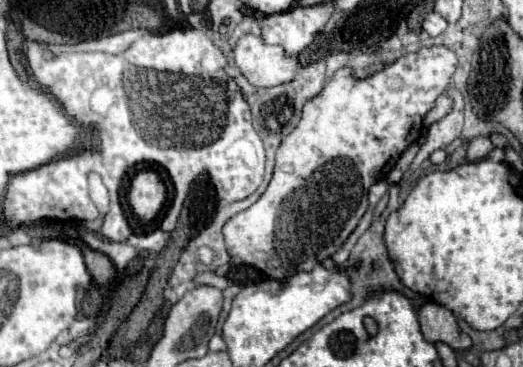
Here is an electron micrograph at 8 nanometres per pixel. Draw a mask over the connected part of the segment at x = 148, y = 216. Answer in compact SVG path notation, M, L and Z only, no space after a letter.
M142 171L138 173L128 189L128 201L140 223L150 223L162 209L166 201L166 189L158 173Z

